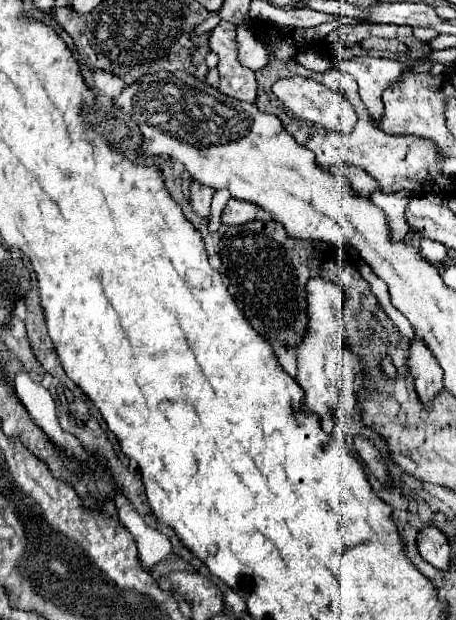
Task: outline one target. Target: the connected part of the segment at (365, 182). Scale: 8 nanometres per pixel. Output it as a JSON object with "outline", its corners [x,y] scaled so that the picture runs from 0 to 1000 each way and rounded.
{"outline":[[[759,269],[759,282],[772,292],[772,302],[781,302],[781,308],[789,308],[789,315],[807,318],[816,308],[829,305],[829,295],[798,276],[785,269]]]}

